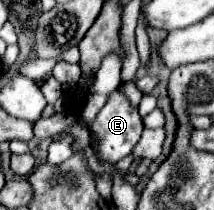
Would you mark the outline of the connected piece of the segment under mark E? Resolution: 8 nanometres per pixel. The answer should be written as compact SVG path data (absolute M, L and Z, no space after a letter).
M112 93L90 131L98 137L98 157L116 163L132 153L142 135L142 117L122 93Z

